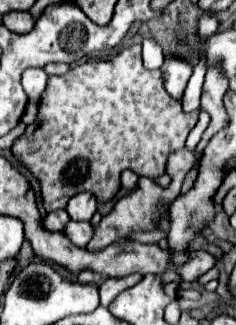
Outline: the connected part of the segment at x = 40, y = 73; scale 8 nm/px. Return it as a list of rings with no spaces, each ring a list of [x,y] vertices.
[[[26,69],[22,75],[22,87],[28,95],[30,103],[38,103],[44,89],[46,89],[46,79],[48,75],[44,73],[44,69]]]

